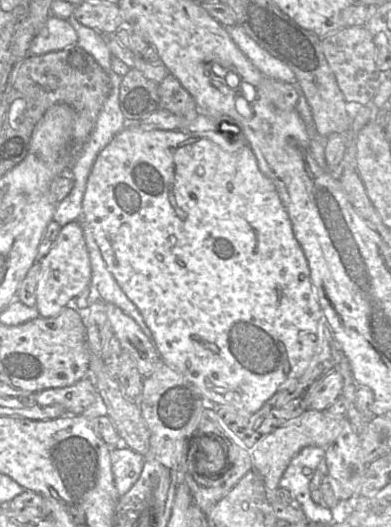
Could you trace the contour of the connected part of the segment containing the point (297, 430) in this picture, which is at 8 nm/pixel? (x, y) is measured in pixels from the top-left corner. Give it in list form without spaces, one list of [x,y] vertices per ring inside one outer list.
[[[305,410],[298,418],[275,429],[250,449],[253,470],[261,477],[268,491],[279,487],[280,479],[292,458],[308,446],[327,447],[338,435],[345,416],[328,416],[325,411]]]

